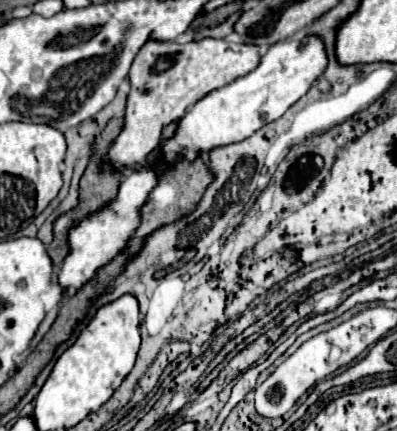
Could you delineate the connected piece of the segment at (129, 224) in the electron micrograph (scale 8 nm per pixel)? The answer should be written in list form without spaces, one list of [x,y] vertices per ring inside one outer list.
[[[152,167],[124,171],[116,199],[110,201],[110,205],[106,205],[106,209],[92,213],[78,227],[70,229],[70,235],[68,235],[70,251],[64,259],[64,267],[58,275],[60,287],[80,289],[86,281],[90,281],[94,277],[96,269],[106,265],[106,261],[112,261],[126,247],[130,233],[134,233],[134,229],[138,229],[138,209],[142,209],[142,205],[146,203],[146,197],[150,193],[150,189],[154,189],[156,179],[158,177]]]

